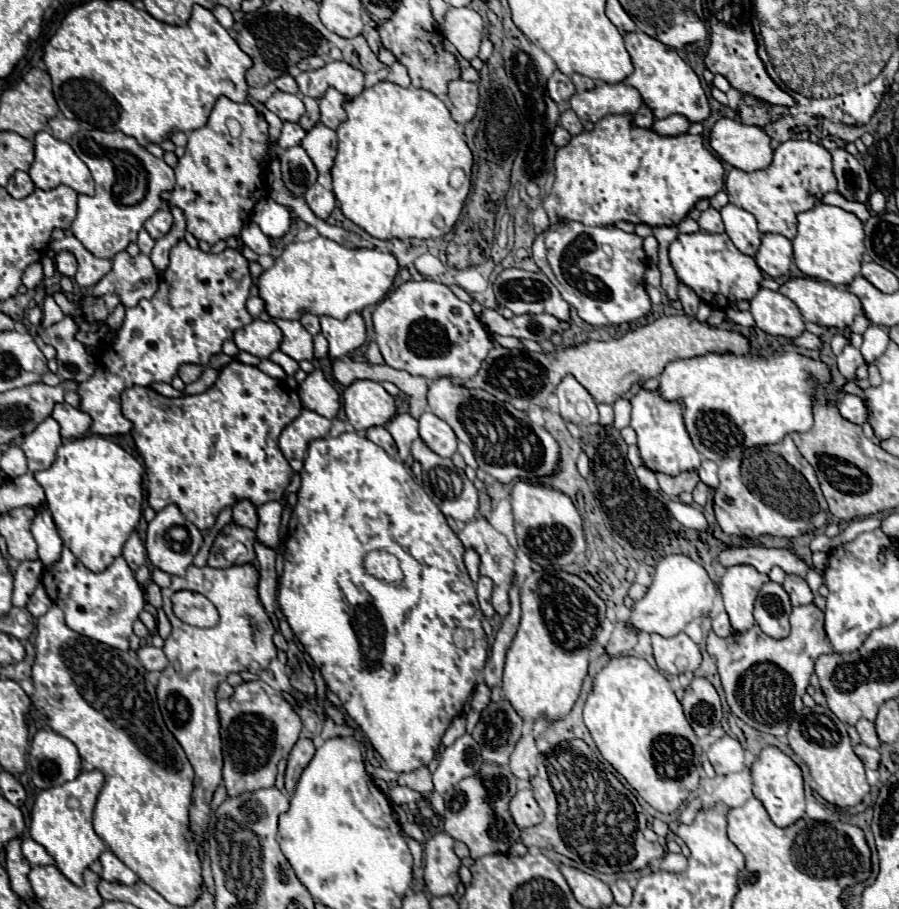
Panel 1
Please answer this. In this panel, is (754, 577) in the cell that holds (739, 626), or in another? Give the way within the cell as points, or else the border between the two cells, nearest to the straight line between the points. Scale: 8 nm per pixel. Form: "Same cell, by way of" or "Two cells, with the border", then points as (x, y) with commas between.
Same cell, by way of (741, 583)

